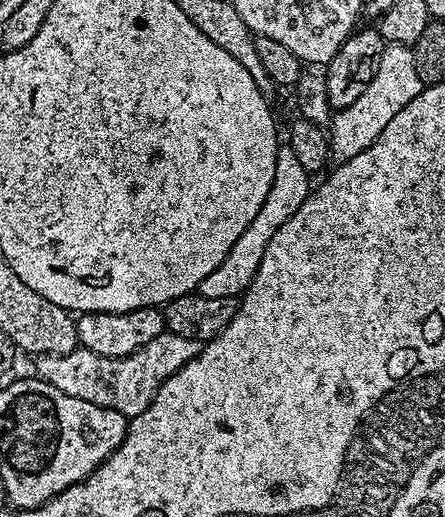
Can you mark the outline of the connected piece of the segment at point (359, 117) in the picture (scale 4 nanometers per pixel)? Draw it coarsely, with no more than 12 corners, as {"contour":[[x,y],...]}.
{"contour":[[385,43],[378,74],[330,125],[330,152],[362,154],[423,92],[407,44]]}

